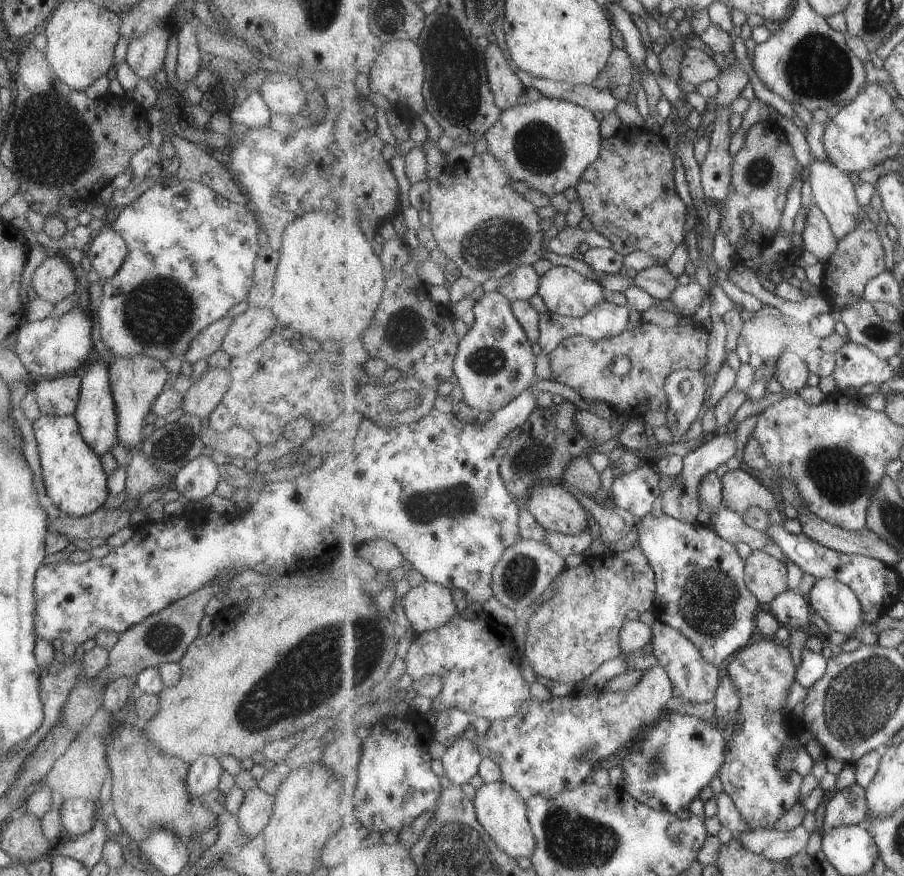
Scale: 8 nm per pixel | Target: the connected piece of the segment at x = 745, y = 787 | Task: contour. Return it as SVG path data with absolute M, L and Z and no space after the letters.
M762 637L738 651L724 671L733 678L741 693L739 718L729 740L728 752L719 777L722 787L733 798L741 818L755 829L772 829L775 823L800 802L804 776L798 771L785 773L780 767L787 733L782 713L789 691L798 682L798 671L786 643Z

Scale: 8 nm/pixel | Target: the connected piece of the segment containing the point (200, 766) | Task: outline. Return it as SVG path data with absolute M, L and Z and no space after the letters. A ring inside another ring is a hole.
M209 754L197 756L187 765L187 774L185 774L185 788L189 796L199 798L202 794L216 790L221 771L221 765L214 756Z

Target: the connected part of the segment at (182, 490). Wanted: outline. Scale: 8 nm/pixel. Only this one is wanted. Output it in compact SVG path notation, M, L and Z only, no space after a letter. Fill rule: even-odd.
M199 455L182 466L173 477L180 500L202 501L215 491L219 470L209 455Z

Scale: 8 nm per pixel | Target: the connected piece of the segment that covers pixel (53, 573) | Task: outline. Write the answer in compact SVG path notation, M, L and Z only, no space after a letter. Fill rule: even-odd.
M527 388L521 396L518 396L510 405L494 413L484 424L477 424L477 422L464 423L457 420L455 414L444 413L435 408L427 416L423 416L421 420L399 425L399 428L381 428L371 418L365 418L361 422L361 426L359 426L359 436L357 436L357 446L355 448L351 448L349 444L341 444L343 442L341 436L345 436L345 432L340 428L328 443L323 453L323 460L317 468L302 473L295 478L264 483L260 493L252 502L249 512L240 512L233 515L228 512L219 514L217 512L210 512L205 507L203 514L198 516L198 518L185 518L182 515L163 515L162 520L159 520L159 522L145 520L138 527L133 528L133 534L125 543L120 546L110 547L108 554L101 559L90 558L80 563L59 561L57 563L41 564L33 576L33 598L35 598L33 630L35 630L35 639L43 639L48 644L52 644L54 640L60 640L61 644L64 642L79 645L83 644L85 640L89 640L89 638L93 640L101 630L116 632L119 635L126 628L131 628L134 624L141 622L142 618L147 618L150 614L163 610L170 603L187 596L187 594L191 594L191 592L195 592L195 590L199 590L199 588L209 584L209 582L213 582L215 578L227 578L229 574L235 574L237 570L252 569L258 562L266 562L267 566L273 566L273 568L285 567L289 573L305 569L305 567L308 569L310 566L316 567L319 570L319 566L325 564L325 566L321 566L321 568L325 568L325 570L320 570L322 573L323 571L331 570L344 561L355 561L357 549L362 544L379 538L391 540L403 552L405 558L412 563L413 567L425 576L426 580L443 584L447 588L460 588L465 593L465 599L468 603L478 602L482 605L495 594L495 566L502 560L503 554L511 546L515 546L515 542L519 542L519 538L521 538L521 532L519 532L519 506L515 502L515 496L511 494L507 486L505 486L503 478L501 478L501 462L497 462L491 456L491 453L499 448L499 442L507 437L512 430L515 430L517 426L522 427L536 408L537 394L531 388ZM335 554L343 554L341 558L337 558L339 562L333 558Z

